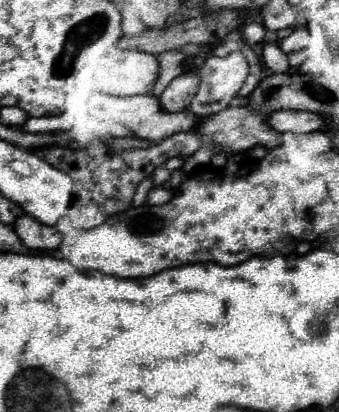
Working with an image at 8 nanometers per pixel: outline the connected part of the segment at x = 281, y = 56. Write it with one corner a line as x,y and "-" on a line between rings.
264,44
262,58
264,58
264,64
266,64
272,72
288,72
288,68
290,68
288,56
286,56
276,44

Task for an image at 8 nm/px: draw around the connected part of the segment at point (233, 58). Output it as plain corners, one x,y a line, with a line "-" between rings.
242,52
224,58
210,56
198,74
200,90
196,96
226,96
226,100
232,100
248,76
248,62

